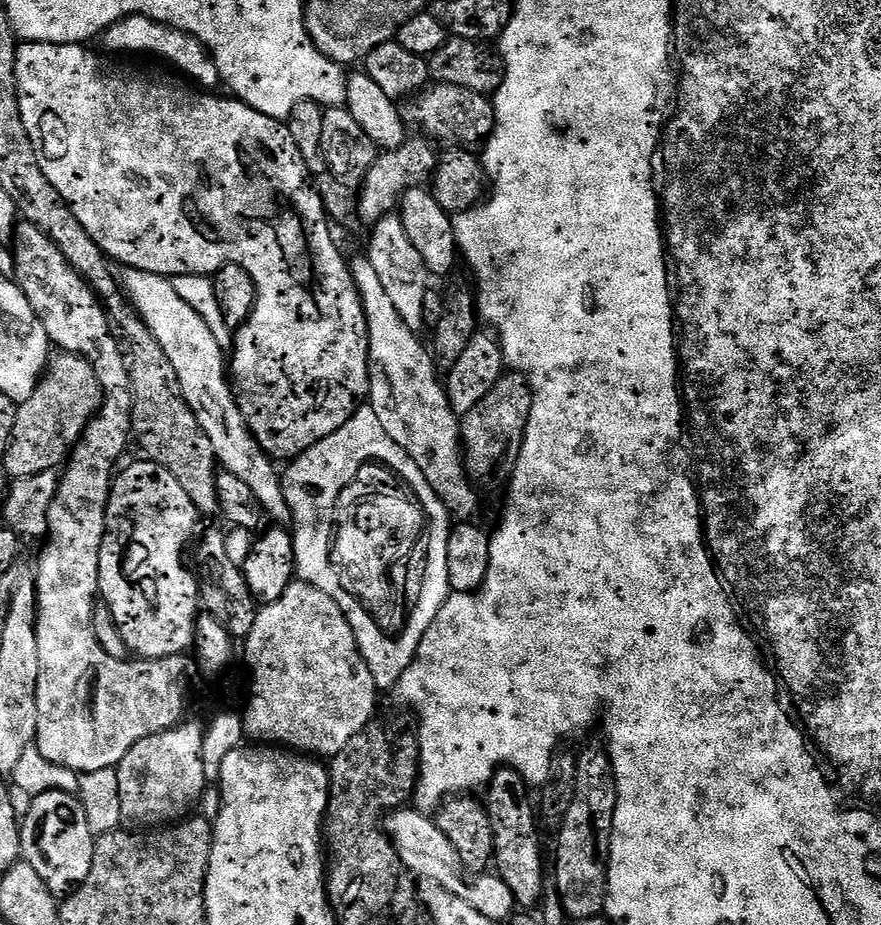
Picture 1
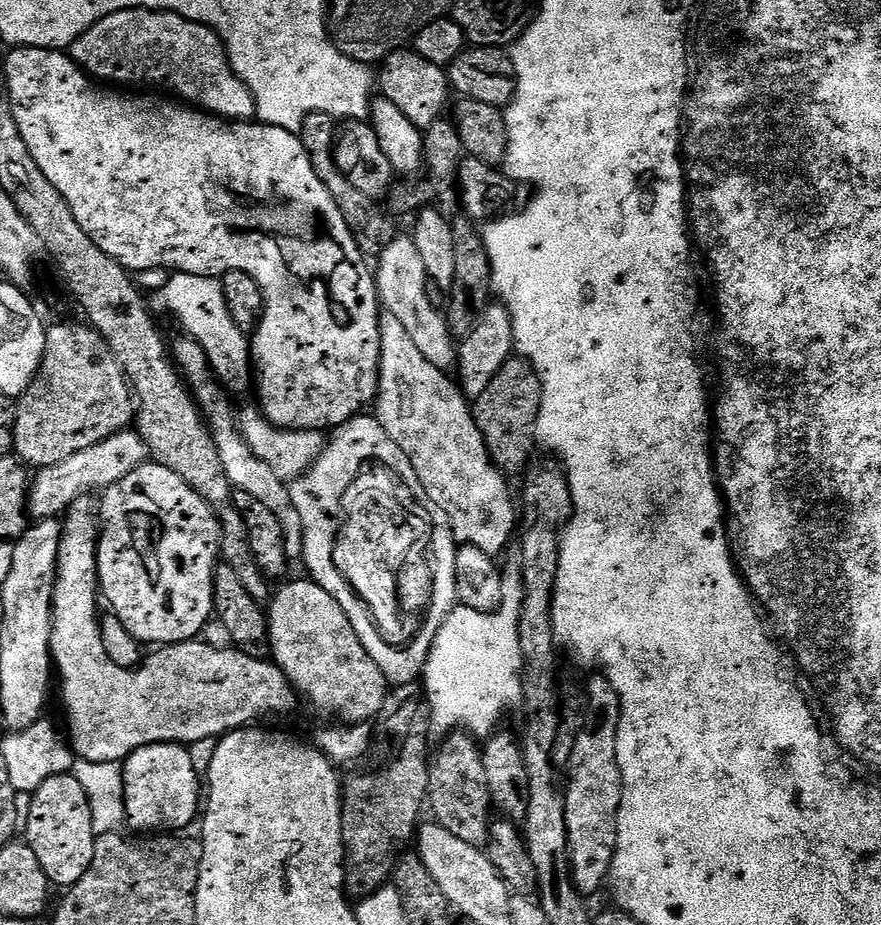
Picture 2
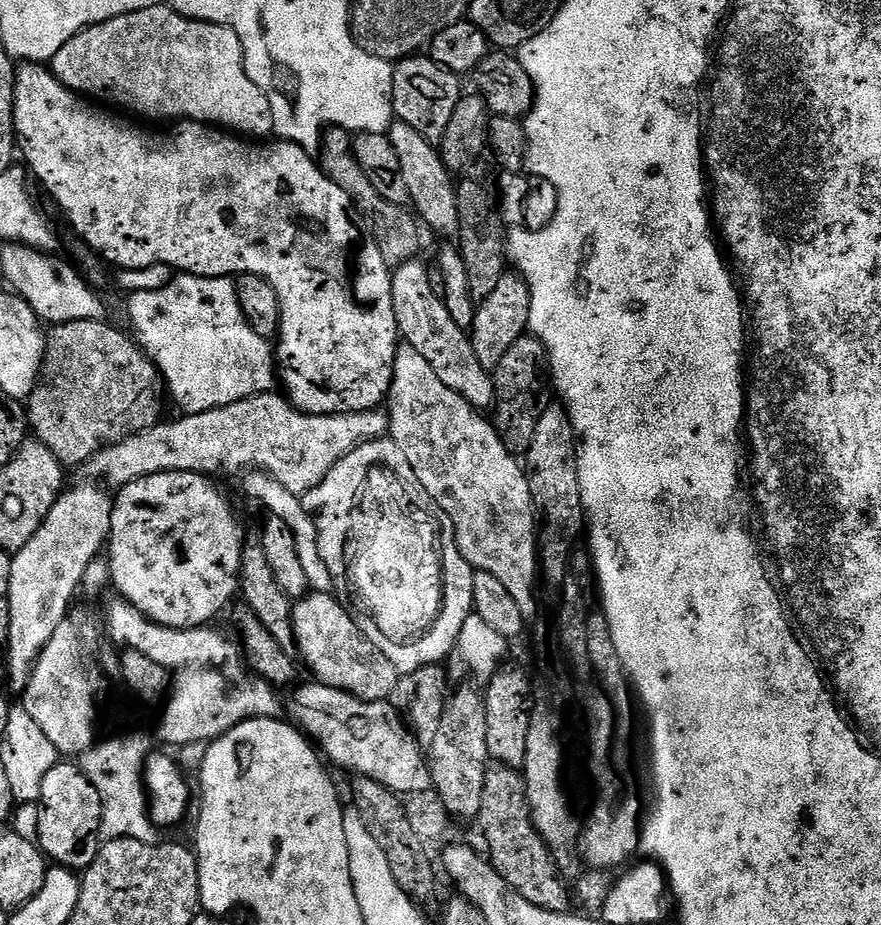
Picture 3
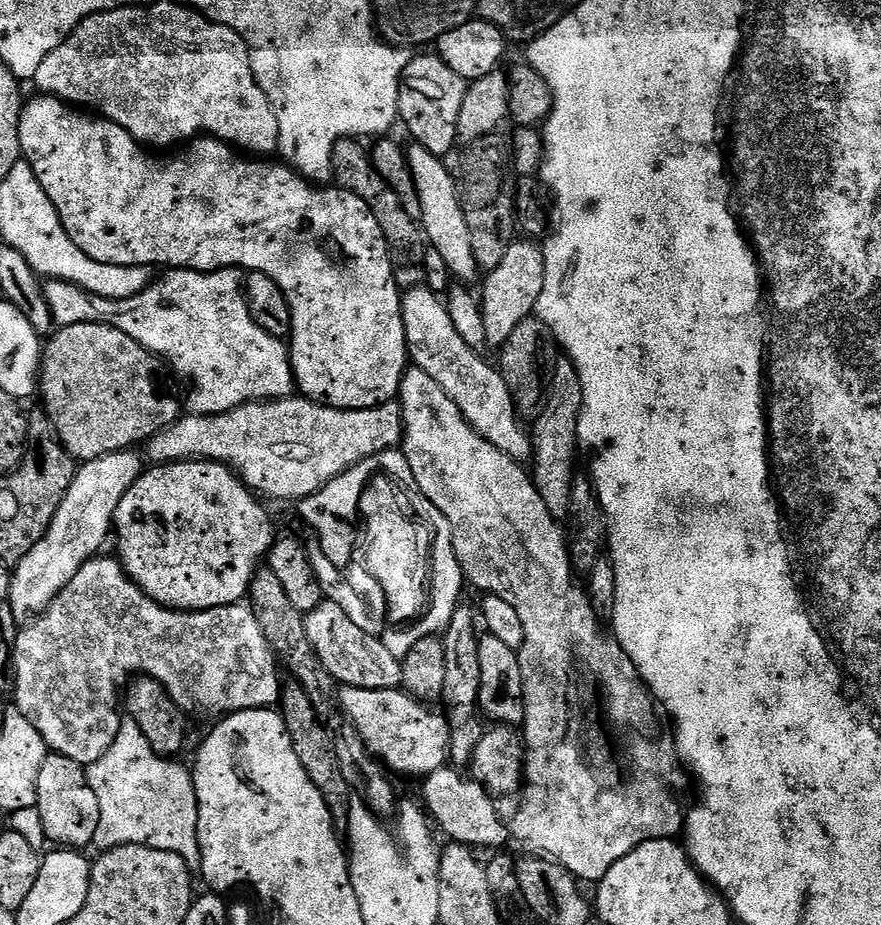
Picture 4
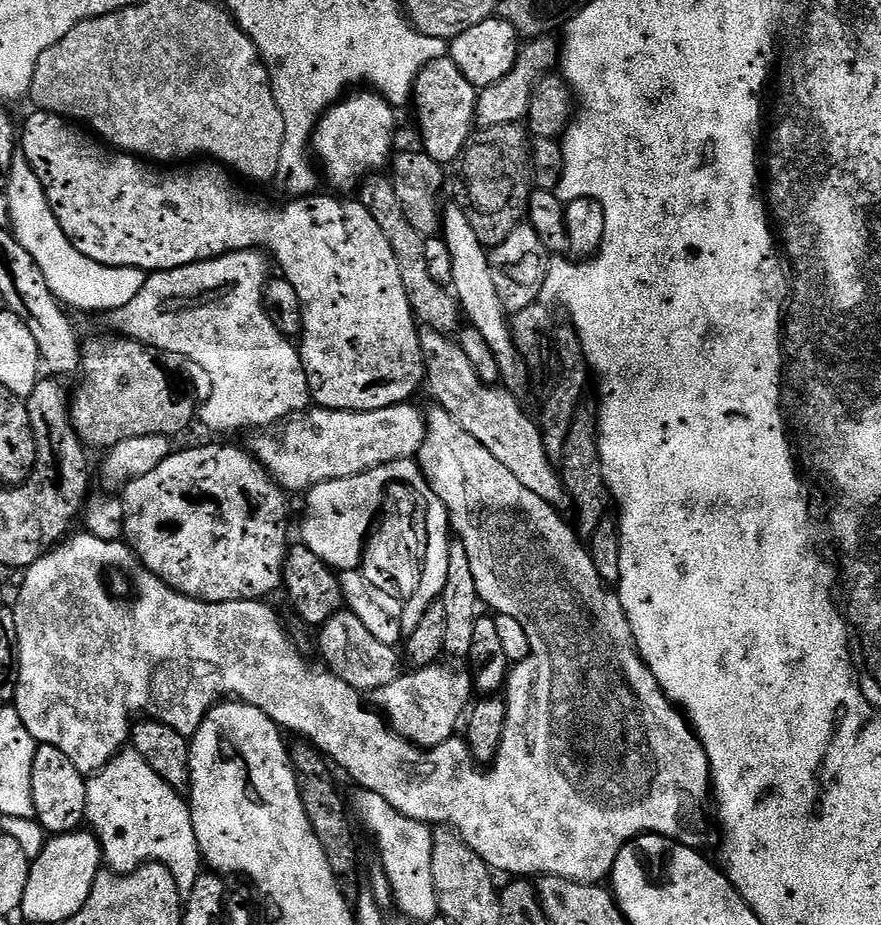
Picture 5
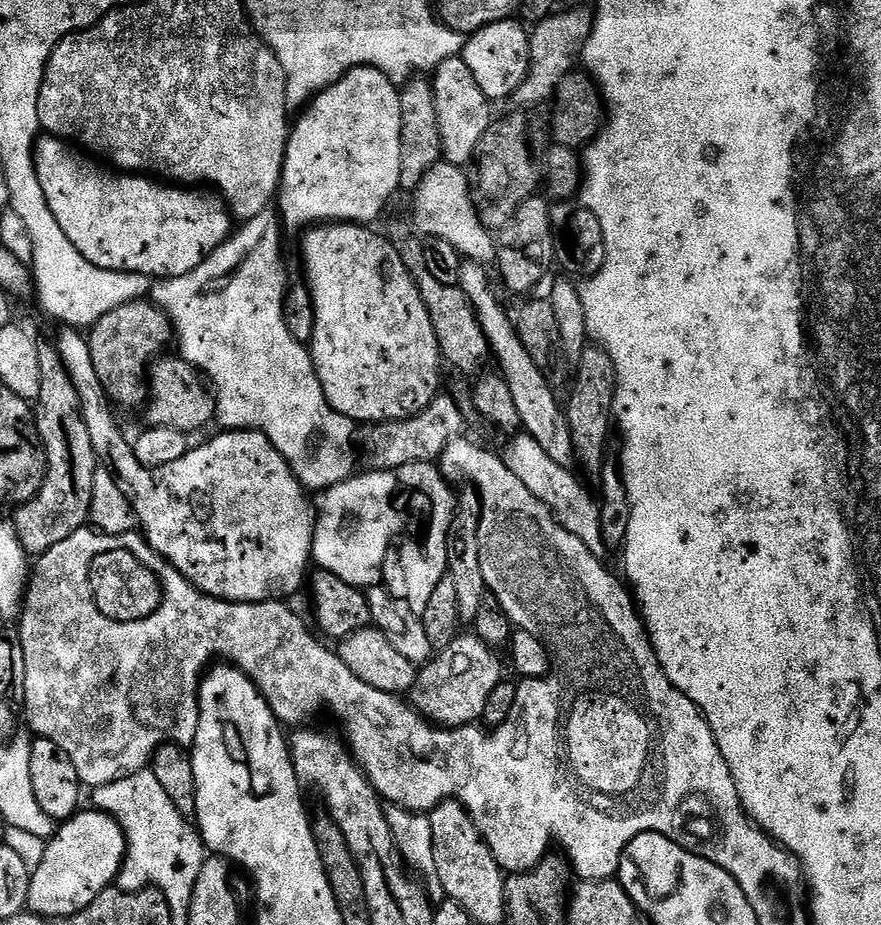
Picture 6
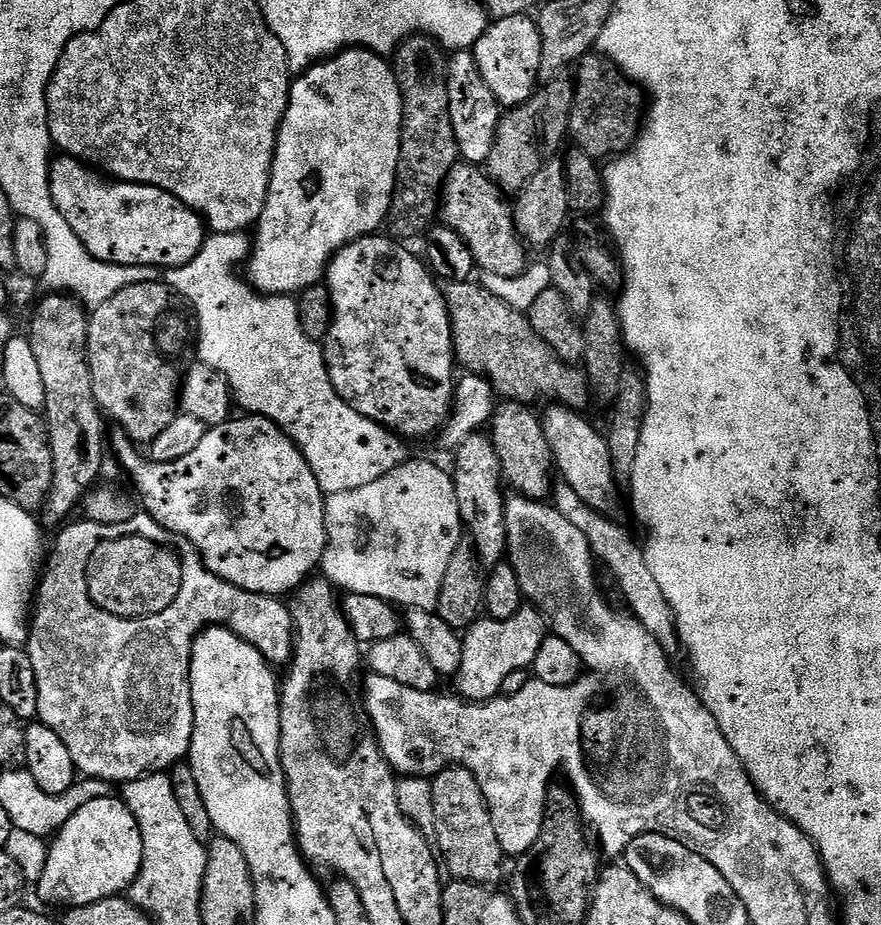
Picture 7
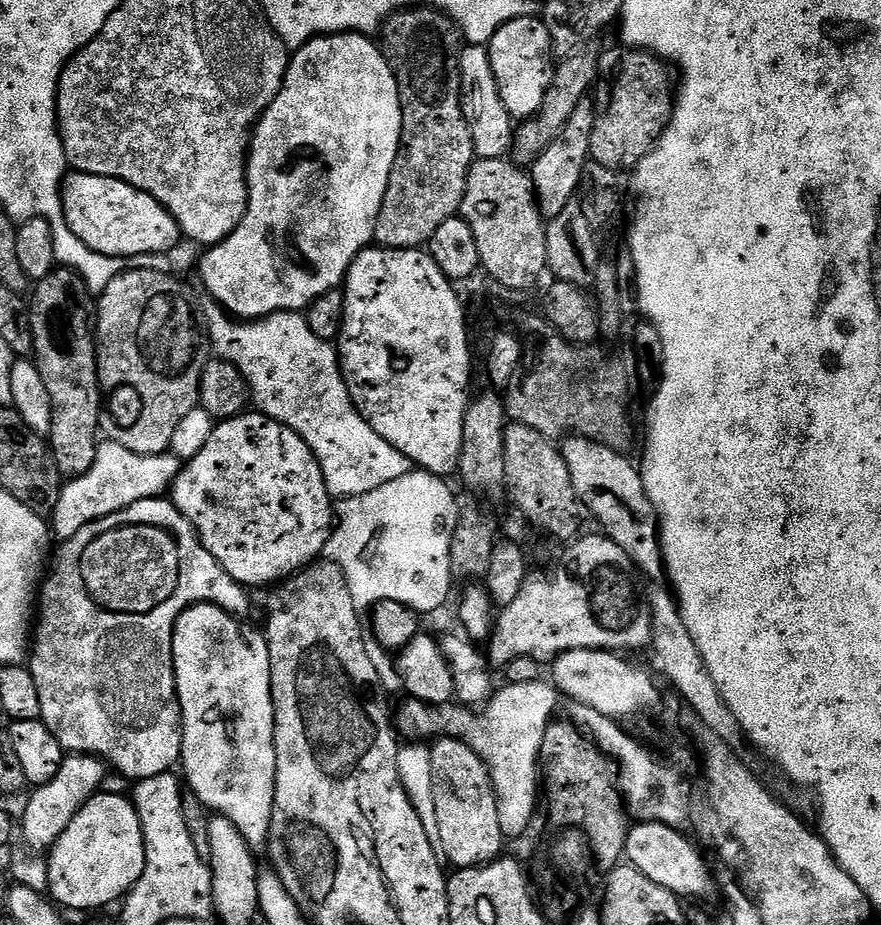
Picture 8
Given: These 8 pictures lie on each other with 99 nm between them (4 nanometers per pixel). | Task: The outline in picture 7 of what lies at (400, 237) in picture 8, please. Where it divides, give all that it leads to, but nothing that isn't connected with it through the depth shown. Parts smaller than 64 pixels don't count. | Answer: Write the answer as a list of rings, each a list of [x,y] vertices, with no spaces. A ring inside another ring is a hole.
[[[423,34],[408,37],[394,53],[394,71],[404,103],[404,121],[400,127],[400,157],[396,163],[396,188],[390,209],[391,235],[416,236],[433,223],[432,214],[438,210],[438,193],[448,172],[460,160],[460,148],[448,114],[446,56],[440,45]]]

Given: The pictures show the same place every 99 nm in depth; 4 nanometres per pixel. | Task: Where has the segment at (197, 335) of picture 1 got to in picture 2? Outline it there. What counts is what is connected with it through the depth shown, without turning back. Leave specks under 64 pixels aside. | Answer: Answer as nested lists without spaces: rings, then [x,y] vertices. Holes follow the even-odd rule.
[[[180,338],[176,348],[174,344],[174,360],[179,371],[186,377],[187,383],[194,393],[194,399],[202,409],[203,415],[210,425],[210,431],[216,438],[218,454],[222,454],[222,466],[226,466],[226,474],[230,478],[232,487],[237,492],[245,492],[258,498],[258,502],[264,503],[278,517],[278,522],[282,522],[282,534],[286,542],[288,559],[292,562],[299,561],[304,555],[304,531],[302,530],[302,518],[298,518],[298,510],[292,501],[289,485],[282,478],[278,478],[278,474],[274,474],[274,470],[270,470],[270,466],[266,466],[266,462],[262,462],[262,458],[258,458],[258,454],[254,454],[254,450],[250,450],[243,434],[240,433],[234,412],[232,416],[232,408],[228,405],[227,398],[229,399],[229,397],[226,395],[225,389],[215,379],[210,378],[210,365],[204,347],[194,339]]]

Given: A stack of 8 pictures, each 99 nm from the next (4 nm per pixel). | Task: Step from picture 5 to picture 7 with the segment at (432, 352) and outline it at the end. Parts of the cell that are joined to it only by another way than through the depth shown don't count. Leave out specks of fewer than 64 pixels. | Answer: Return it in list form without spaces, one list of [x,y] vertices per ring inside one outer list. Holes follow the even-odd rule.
[[[563,482],[555,485],[554,496],[556,492],[556,500],[554,499],[554,507],[558,509],[567,520],[574,526],[578,526],[578,530],[588,539],[588,547],[592,549],[593,557],[597,561],[600,560],[616,575],[616,584],[620,587],[620,592],[624,595],[627,607],[633,616],[639,620],[642,626],[646,626],[646,630],[656,639],[665,653],[672,654],[675,648],[678,648],[678,637],[676,634],[676,621],[672,618],[672,611],[668,608],[662,590],[658,590],[658,582],[654,582],[654,578],[648,573],[648,567],[644,561],[644,554],[641,545],[635,544],[618,525],[615,519],[609,518],[595,512],[582,502],[574,490],[570,490],[568,484]]]

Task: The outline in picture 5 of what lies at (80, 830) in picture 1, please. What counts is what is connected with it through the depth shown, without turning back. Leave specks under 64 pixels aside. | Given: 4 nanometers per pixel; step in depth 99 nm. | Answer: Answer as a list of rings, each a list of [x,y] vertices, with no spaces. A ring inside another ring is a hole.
[[[41,744],[37,747],[32,767],[32,789],[34,790],[34,810],[36,811],[34,819],[46,833],[74,832],[85,823],[88,814],[88,781],[85,773],[80,772],[78,766],[74,766],[74,762],[70,762],[70,758],[66,758],[66,754],[62,754],[62,750],[58,750],[58,746]]]

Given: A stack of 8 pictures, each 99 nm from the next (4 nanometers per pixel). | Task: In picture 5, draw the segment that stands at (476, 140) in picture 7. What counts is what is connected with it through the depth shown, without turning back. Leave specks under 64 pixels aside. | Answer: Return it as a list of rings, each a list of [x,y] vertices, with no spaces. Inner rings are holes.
[[[450,58],[432,60],[418,74],[412,87],[412,100],[416,104],[416,120],[420,123],[422,151],[441,166],[459,161],[470,142],[476,124],[476,97],[478,89],[465,78],[462,70]]]

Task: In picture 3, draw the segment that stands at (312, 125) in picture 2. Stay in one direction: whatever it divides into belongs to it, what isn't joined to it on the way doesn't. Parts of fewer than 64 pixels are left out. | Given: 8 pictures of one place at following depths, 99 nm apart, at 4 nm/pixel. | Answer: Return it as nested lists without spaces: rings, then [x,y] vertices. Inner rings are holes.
[[[325,128],[320,137],[318,163],[330,178],[330,182],[342,186],[342,190],[346,190],[346,194],[350,194],[352,203],[361,213],[367,216],[368,212],[367,219],[370,221],[372,234],[382,250],[382,258],[387,262],[389,269],[395,270],[417,255],[416,251],[420,248],[421,225],[408,208],[400,208],[394,202],[386,202],[386,198],[382,198],[382,194],[378,194],[378,190],[374,190],[374,186],[370,183],[370,178],[366,178],[362,166],[358,166],[358,158],[352,149],[353,139],[353,133],[344,128]]]

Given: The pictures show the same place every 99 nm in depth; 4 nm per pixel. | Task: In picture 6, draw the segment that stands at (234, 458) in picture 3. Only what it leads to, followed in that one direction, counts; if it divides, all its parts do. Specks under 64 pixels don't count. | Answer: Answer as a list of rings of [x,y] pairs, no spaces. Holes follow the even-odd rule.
[[[437,394],[432,404],[417,416],[405,420],[385,420],[371,429],[368,452],[372,455],[371,467],[376,470],[395,470],[407,464],[427,464],[440,459],[442,450],[457,439],[464,428],[464,416],[460,408],[445,394]]]

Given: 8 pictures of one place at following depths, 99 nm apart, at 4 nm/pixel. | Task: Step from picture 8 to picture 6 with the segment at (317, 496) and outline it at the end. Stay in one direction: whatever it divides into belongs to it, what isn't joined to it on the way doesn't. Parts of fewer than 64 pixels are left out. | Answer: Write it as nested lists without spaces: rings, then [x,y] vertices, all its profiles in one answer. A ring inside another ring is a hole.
[[[67,326],[59,330],[61,332],[54,337],[56,352],[74,390],[78,390],[82,418],[86,422],[86,430],[90,430],[90,446],[94,446],[99,467],[110,472],[132,504],[135,519],[149,546],[163,560],[173,564],[199,592],[228,600],[231,604],[264,604],[268,600],[284,602],[303,584],[305,587],[316,529],[314,504],[293,474],[288,460],[270,442],[270,438],[251,430],[220,430],[213,440],[197,448],[196,445],[189,447],[188,453],[178,458],[178,462],[170,462],[161,468],[147,468],[138,462],[135,447],[129,441],[127,444],[120,440],[119,426],[108,420],[110,401],[94,370],[94,362],[90,362],[87,335]]]

